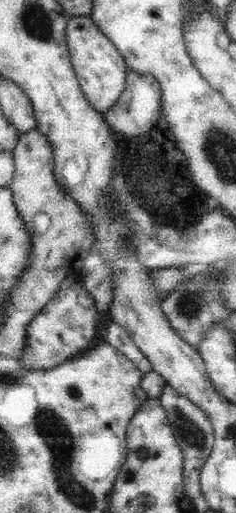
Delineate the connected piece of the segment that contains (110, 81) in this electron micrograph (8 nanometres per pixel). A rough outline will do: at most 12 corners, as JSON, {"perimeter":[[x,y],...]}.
{"perimeter":[[90,16],[66,21],[67,51],[90,105],[108,112],[130,69]]}

